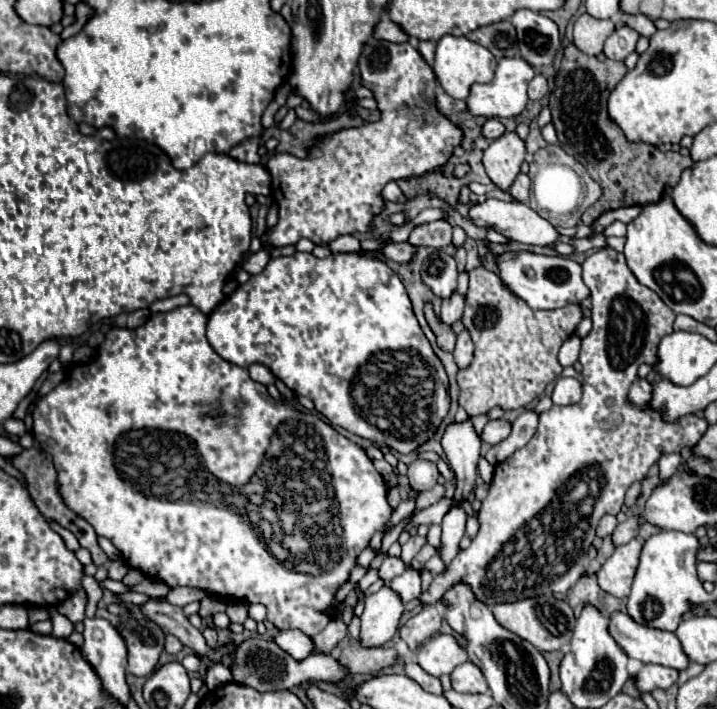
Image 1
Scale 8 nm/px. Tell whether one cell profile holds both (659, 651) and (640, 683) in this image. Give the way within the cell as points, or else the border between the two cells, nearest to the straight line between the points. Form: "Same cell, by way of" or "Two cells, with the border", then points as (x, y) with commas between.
Two cells, with the border (644, 664), (664, 665), (665, 667), (676, 669), (678, 672)

